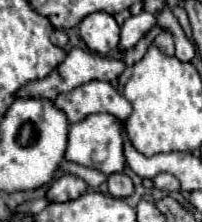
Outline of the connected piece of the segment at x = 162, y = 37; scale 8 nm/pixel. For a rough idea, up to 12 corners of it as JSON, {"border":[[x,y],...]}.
{"border":[[161,31],[153,41],[165,55],[175,55],[173,35]]}

